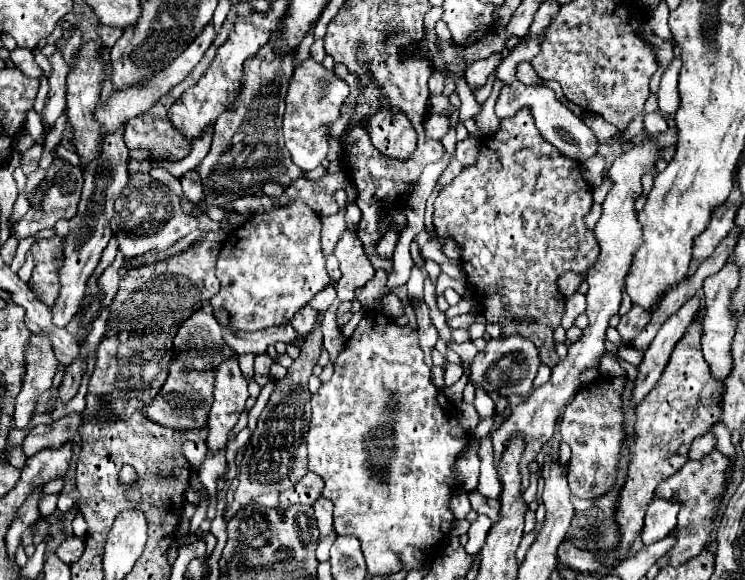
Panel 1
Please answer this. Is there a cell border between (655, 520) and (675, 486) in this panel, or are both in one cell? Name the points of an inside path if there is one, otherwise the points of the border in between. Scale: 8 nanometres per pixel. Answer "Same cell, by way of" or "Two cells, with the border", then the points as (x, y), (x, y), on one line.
Two cells, with the border (656, 497), (658, 497), (658, 499), (674, 499), (675, 502), (681, 503), (681, 509), (678, 513), (678, 524), (675, 531)

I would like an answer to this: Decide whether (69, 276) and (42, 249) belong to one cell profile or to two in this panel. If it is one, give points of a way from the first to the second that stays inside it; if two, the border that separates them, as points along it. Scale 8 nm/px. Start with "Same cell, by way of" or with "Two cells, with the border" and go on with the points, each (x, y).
Two cells, with the border (51, 309), (57, 303), (58, 293), (61, 291), (58, 273), (60, 273), (62, 268), (66, 238)

